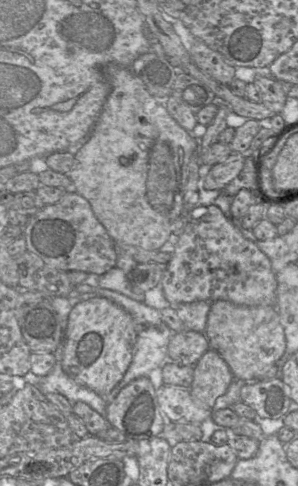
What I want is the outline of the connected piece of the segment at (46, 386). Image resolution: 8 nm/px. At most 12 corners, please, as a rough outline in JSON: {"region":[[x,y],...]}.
{"region":[[63,341],[48,375],[36,387],[84,402],[105,417],[106,398],[78,384],[63,371]]}

